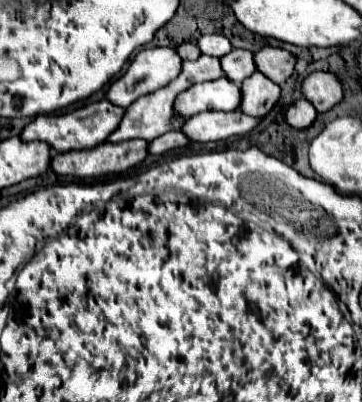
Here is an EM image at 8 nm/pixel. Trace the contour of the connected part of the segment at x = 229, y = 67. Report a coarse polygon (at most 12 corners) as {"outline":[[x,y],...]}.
{"outline":[[250,50],[222,56],[226,78],[242,84],[256,72]]}

